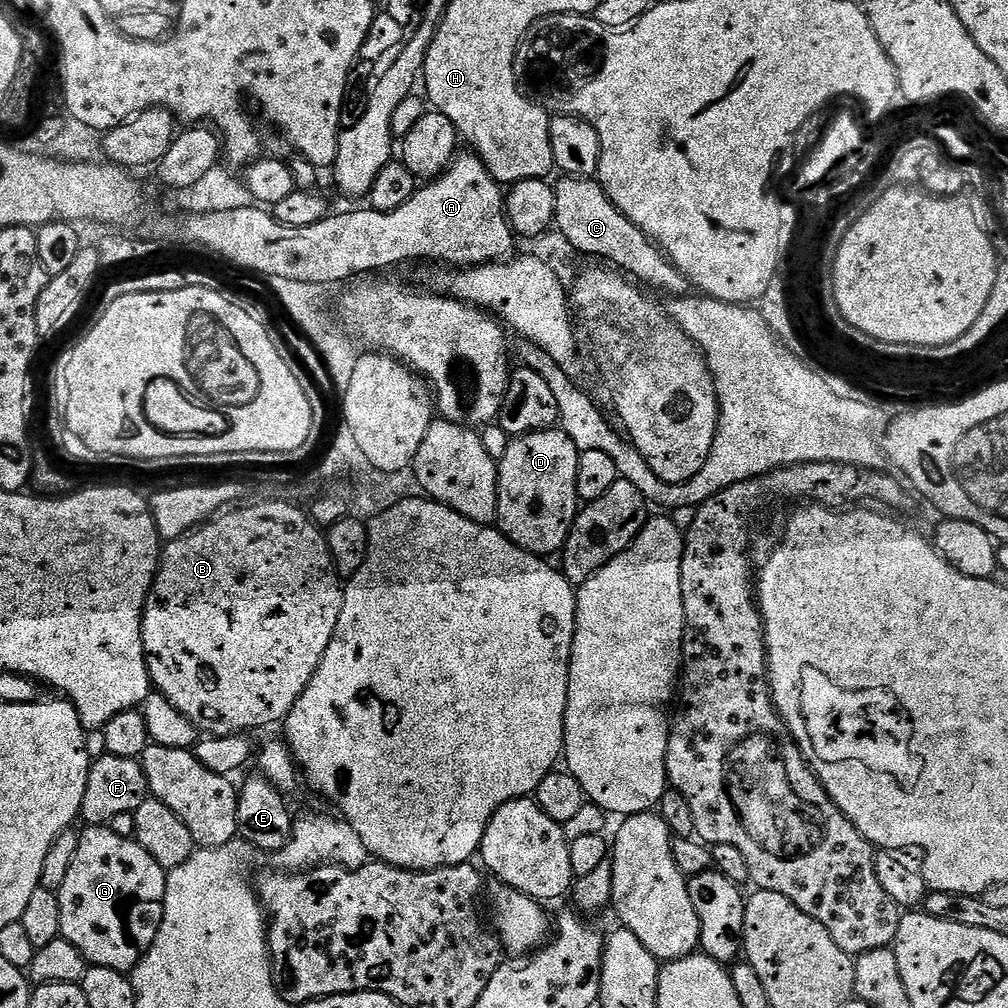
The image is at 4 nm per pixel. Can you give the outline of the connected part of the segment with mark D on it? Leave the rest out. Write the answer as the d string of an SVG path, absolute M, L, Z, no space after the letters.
M558 426L510 440L506 454L498 461L496 473L498 510L495 527L500 529L506 539L517 544L522 550L532 552L541 558L551 557L551 552L559 553L563 549L578 511L576 483L579 458L580 452L574 446L574 442L570 442L570 438Z

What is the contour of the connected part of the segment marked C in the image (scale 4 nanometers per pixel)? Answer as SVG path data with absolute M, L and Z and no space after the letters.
M560 178L560 181L555 181L554 187L554 228L564 235L565 242L574 251L581 252L584 256L597 256L600 259L597 261L607 262L613 269L627 274L641 285L649 284L660 292L668 292L669 297L683 296L689 291L690 285L686 277L670 263L653 240L642 234L642 230L638 230L638 226L634 226L630 218L626 218L626 214L622 214L622 210L618 210L614 202L610 202L599 179Z

